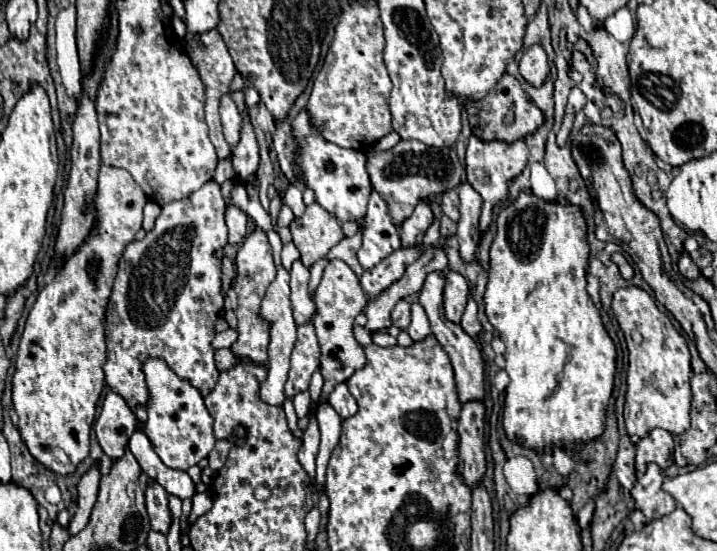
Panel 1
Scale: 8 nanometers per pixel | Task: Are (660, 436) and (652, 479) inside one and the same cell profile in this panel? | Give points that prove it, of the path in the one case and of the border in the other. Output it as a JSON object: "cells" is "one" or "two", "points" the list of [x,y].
{"cells":"two","points":[[638,477],[642,476],[646,472],[647,466],[650,463],[655,463],[656,465],[658,465],[658,467],[660,467],[660,469],[665,470]]}

